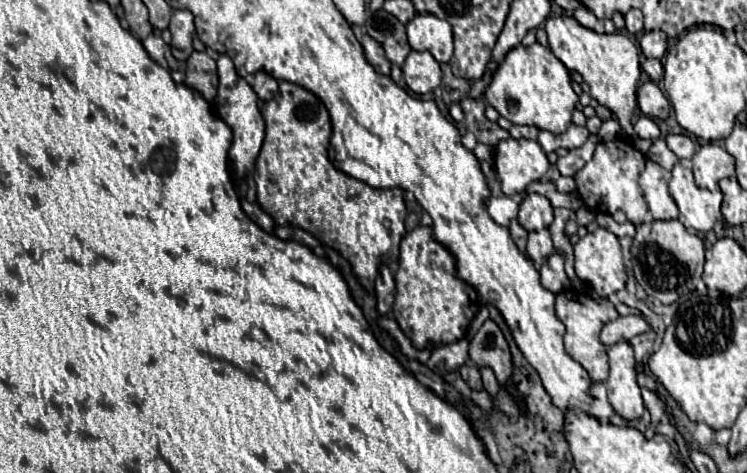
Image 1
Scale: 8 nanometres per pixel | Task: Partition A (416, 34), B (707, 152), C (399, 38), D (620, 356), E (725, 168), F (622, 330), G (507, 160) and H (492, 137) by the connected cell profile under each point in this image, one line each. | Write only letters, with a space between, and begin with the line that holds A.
A
B E
C
D
F
G
H

